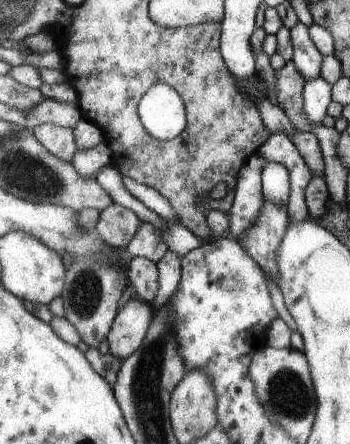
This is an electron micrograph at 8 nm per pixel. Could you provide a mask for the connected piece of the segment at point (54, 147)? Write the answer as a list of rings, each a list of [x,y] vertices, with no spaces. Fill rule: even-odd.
[[[47,122],[33,128],[34,135],[53,155],[59,159],[71,162],[76,153],[74,128],[62,128],[57,124]]]

